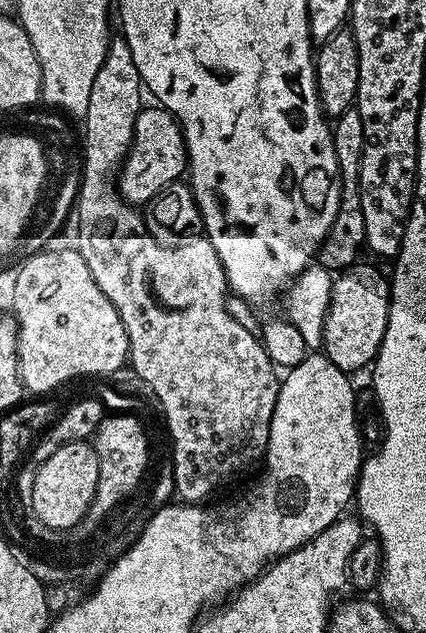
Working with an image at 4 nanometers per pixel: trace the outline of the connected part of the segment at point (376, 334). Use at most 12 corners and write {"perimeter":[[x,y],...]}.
{"perimeter":[[364,261],[333,277],[322,353],[345,372],[375,363],[389,275]]}

